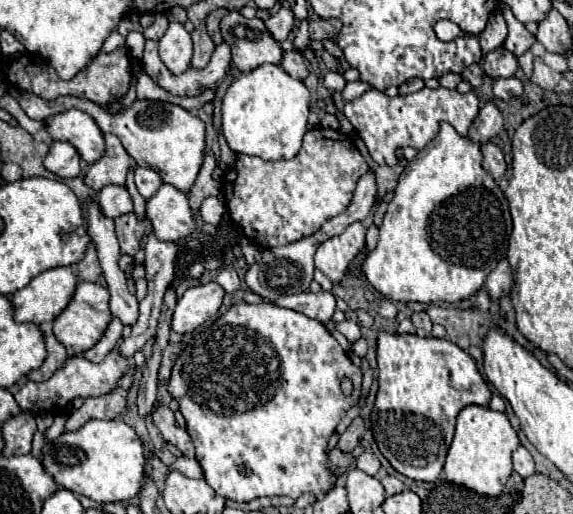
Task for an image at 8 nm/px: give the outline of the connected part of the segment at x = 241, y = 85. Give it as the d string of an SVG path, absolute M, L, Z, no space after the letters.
M265 63L249 73L243 73L239 79L235 79L225 97L223 97L223 135L227 139L227 145L235 153L245 155L257 155L265 161L279 161L279 159L293 159L299 149L303 135L307 131L307 119L309 119L309 101L311 95L303 81L297 81L289 77L279 65Z

